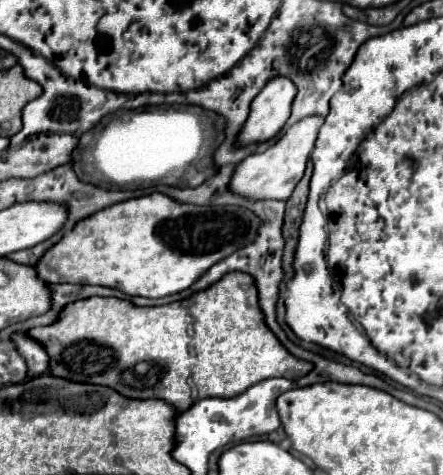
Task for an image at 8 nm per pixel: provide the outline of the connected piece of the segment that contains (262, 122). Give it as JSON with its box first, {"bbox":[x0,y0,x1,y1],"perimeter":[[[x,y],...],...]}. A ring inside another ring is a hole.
{"bbox":[237,78,297,148],"perimeter":[[[273,78],[251,102],[249,118],[245,120],[237,142],[239,148],[261,144],[277,136],[291,116],[291,102],[297,88],[289,78]]]}

